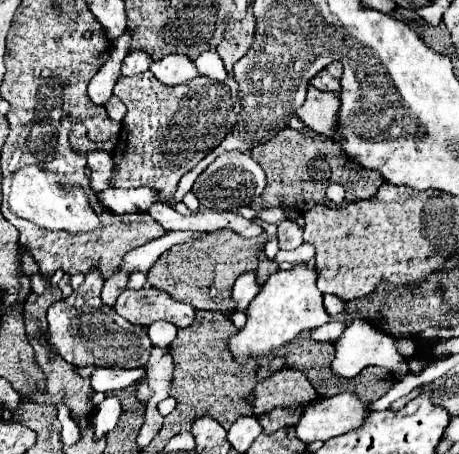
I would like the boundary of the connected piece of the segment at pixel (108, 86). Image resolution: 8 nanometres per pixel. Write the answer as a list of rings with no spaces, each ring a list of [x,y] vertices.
[[[126,31],[120,35],[120,39],[112,45],[108,61],[100,67],[100,71],[90,79],[88,85],[88,97],[92,99],[94,105],[104,105],[112,97],[112,89],[120,77],[120,65],[122,59],[128,53],[128,43],[130,43],[130,33]]]

